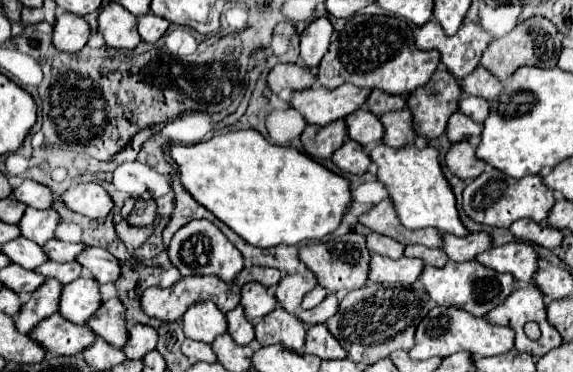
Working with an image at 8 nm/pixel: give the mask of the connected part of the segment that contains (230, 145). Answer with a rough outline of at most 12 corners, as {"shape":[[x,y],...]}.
{"shape":[[257,130],[171,146],[183,188],[257,248],[321,240],[349,180]]}

